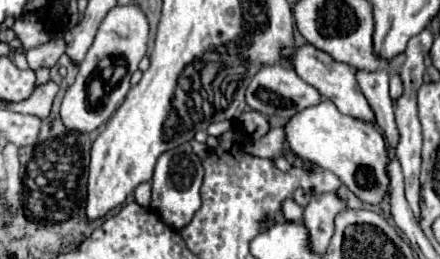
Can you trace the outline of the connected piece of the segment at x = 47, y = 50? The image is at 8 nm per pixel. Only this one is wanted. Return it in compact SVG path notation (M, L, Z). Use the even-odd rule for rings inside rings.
M60 36L58 40L50 40L46 44L40 44L36 48L26 50L24 56L26 56L30 68L38 70L38 68L54 68L64 52L66 52L66 42Z

